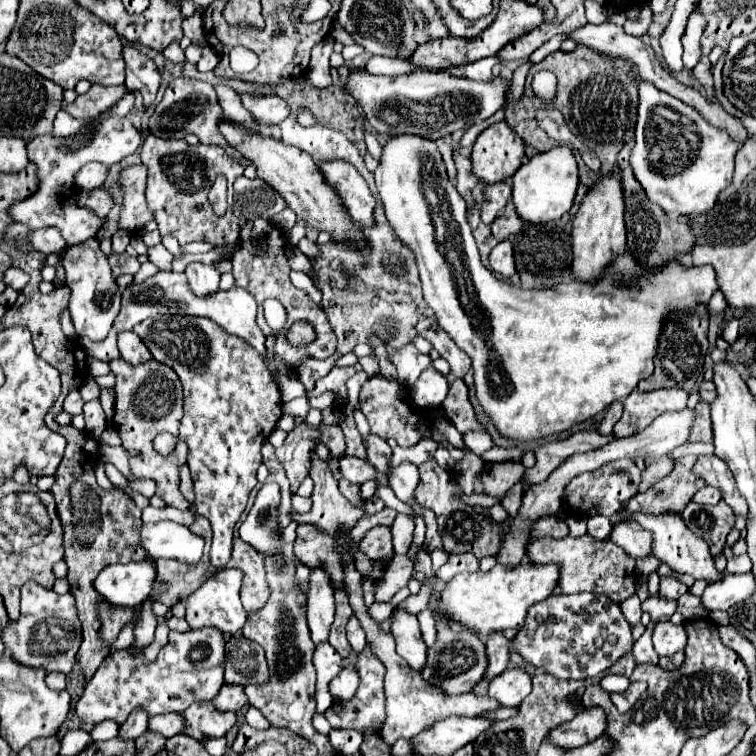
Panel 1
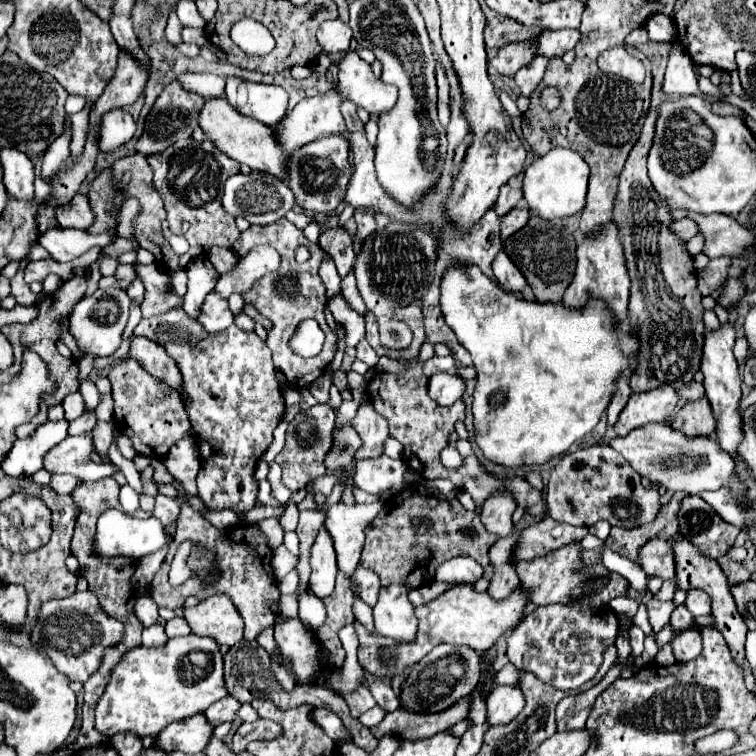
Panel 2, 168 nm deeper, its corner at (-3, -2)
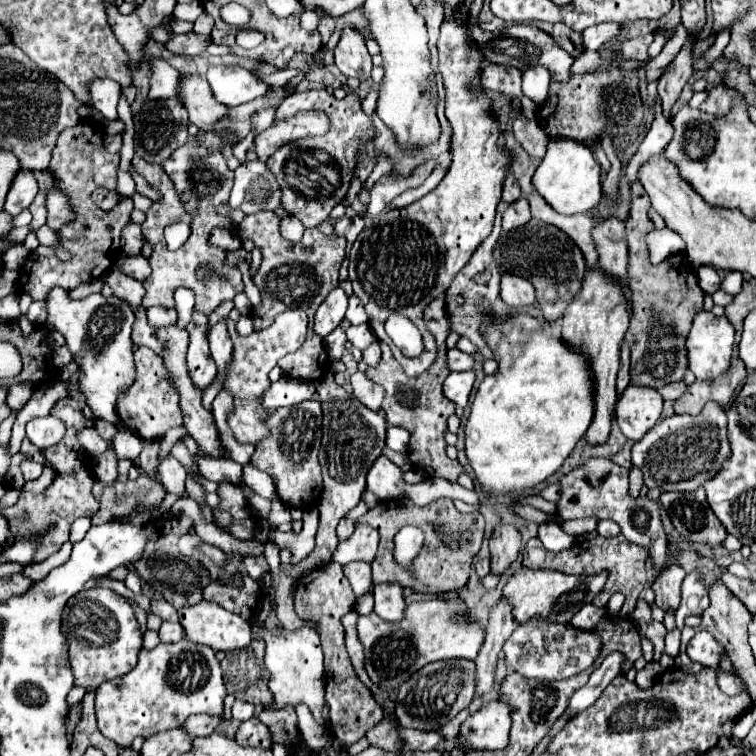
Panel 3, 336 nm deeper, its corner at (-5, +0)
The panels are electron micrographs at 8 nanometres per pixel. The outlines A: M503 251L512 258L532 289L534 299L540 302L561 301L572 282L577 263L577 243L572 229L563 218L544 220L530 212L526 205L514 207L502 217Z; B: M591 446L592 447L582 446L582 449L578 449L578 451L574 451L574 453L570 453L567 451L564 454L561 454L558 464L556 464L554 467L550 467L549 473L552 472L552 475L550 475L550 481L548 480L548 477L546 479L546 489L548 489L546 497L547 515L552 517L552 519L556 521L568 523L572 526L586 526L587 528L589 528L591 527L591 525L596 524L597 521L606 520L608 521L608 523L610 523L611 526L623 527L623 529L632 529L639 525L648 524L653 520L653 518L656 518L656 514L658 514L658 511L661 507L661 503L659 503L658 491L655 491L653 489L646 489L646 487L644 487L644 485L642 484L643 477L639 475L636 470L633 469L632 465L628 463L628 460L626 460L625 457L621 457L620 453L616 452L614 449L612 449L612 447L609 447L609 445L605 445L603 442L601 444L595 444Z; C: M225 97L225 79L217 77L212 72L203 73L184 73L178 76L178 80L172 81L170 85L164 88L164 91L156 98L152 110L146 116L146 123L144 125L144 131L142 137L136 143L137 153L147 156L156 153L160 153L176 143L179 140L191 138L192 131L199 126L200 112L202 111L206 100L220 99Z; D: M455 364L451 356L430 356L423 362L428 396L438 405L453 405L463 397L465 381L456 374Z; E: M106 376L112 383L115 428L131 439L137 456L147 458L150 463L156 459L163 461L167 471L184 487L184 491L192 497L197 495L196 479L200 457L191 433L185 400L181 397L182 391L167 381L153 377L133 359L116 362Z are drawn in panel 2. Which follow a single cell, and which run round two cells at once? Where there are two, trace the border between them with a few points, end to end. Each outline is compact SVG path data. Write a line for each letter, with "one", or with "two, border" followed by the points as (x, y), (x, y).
A: two, border (532, 213), (525, 224), (504, 242)
B: one
C: two, border (178, 79), (187, 89), (197, 92), (205, 100)
D: two, border (455, 373), (440, 371), (433, 373), (426, 379)
E: two, border (190, 431), (167, 452), (163, 460)

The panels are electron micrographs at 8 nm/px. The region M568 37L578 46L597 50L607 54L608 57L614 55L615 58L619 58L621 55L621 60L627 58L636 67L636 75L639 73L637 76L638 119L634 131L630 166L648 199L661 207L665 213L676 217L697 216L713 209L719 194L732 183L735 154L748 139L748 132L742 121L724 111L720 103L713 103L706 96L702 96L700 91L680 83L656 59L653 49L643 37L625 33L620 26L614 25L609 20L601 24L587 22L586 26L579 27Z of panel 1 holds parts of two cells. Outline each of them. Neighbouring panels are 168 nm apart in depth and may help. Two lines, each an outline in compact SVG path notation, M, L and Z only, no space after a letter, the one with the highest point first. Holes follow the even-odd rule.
M606 20L601 24L591 24L586 23L586 26L579 27L577 30L571 32L568 36L569 40L574 41L578 46L584 48L591 48L599 51L600 53L607 54L607 56L614 55L615 58L624 59L627 58L629 62L633 62L634 67L636 67L636 75L639 73L638 79L644 80L649 83L653 83L657 89L669 93L672 97L676 99L684 100L686 105L690 105L703 115L704 119L709 122L709 124L719 127L722 130L727 130L729 135L736 139L736 141L744 144L748 139L748 132L743 126L742 121L735 118L734 116L729 115L727 111L723 110L720 103L711 102L706 96L702 96L700 91L695 88L688 87L683 83L680 83L674 75L666 70L662 63L656 59L655 53L651 46L643 39L643 37L635 37L632 34L625 33L620 26L614 25L611 21Z
M637 79L638 119L634 131L630 166L648 199L670 216L697 216L715 206L719 194L732 183L735 154L742 144L727 130L707 122L703 115L657 89L653 83Z

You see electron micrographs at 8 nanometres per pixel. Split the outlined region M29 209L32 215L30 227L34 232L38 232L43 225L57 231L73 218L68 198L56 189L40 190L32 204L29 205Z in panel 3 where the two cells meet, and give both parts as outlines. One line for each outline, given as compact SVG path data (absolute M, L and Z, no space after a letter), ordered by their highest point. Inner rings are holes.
M50 189L46 191L45 206L47 212L45 225L53 231L57 231L62 225L73 218L73 212L68 204L68 198L59 190Z
M40 190L39 193L29 205L29 211L32 215L32 220L30 221L30 227L32 231L38 232L40 227L43 227L46 223L47 212L46 212L46 191Z

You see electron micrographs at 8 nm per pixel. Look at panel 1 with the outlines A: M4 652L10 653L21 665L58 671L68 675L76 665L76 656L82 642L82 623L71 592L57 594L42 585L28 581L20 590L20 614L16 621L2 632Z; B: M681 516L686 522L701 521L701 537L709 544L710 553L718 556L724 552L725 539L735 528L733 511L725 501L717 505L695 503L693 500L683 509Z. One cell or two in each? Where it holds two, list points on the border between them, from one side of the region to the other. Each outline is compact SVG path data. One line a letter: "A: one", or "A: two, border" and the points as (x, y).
A: one
B: one

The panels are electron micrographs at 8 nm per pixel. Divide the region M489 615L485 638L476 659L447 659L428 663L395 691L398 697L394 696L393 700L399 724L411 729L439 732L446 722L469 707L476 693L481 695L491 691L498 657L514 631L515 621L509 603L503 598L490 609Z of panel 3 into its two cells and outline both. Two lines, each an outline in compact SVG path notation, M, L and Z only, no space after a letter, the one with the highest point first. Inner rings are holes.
M500 598L490 609L489 615L482 647L473 659L477 669L476 693L479 695L493 688L498 657L502 655L503 647L515 628L510 605L505 599Z
M447 659L428 663L404 682L393 697L399 724L421 731L439 732L446 722L464 711L476 694L477 669L474 660Z

